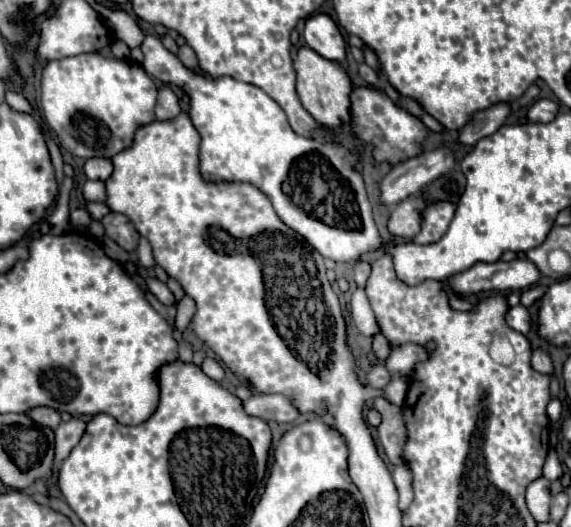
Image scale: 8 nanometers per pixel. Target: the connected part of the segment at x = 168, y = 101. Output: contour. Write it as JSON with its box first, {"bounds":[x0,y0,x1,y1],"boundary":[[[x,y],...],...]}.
{"bounds":[154,86,180,120],"boundary":[[[162,86],[158,90],[158,102],[156,102],[154,112],[156,112],[156,120],[168,120],[168,118],[174,118],[176,114],[180,114],[178,96],[168,86]]]}

